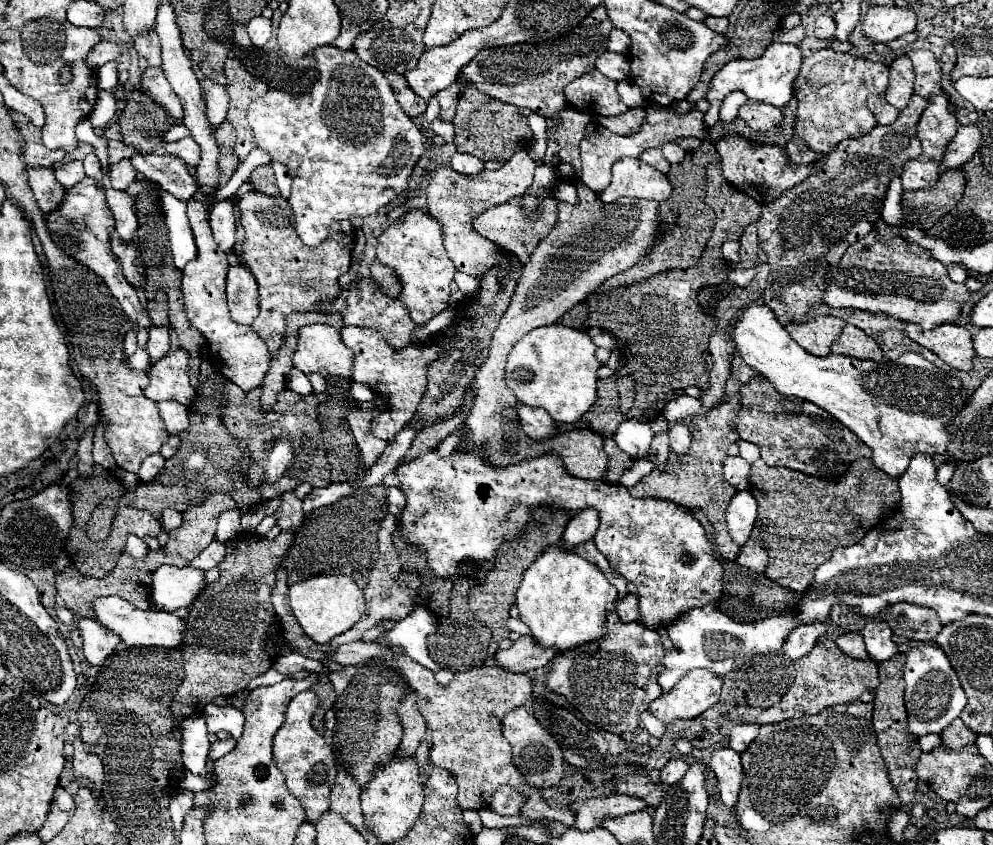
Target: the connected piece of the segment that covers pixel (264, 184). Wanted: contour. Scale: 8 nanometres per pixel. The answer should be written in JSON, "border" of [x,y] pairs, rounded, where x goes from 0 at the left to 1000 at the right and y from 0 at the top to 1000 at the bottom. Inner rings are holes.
{"border":[[[262,196],[254,204],[254,208],[250,211],[250,215],[256,218],[256,222],[260,227],[268,227],[268,230],[282,230],[280,220],[278,220],[278,208],[274,196]]]}

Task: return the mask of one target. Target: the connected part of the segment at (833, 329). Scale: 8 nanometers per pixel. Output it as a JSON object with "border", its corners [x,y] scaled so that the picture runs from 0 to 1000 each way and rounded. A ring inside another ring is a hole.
{"border":[[[824,374],[816,381],[792,383],[792,391],[808,412],[812,412],[812,417],[820,421],[834,421],[836,409],[844,402],[850,386],[852,386],[852,379],[848,376]]]}

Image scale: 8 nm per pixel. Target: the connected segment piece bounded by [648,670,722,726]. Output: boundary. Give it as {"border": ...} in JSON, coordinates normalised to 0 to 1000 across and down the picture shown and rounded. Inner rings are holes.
{"border":[[[697,793],[673,821],[661,826],[653,843],[671,859],[681,852],[697,852],[725,828],[725,814],[727,805],[723,800]]]}

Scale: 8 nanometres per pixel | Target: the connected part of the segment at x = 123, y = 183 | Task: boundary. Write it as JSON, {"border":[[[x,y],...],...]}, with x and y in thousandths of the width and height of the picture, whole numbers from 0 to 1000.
{"border":[[[121,189],[117,194],[111,194],[109,199],[111,204],[111,218],[117,225],[127,225],[129,218],[133,218],[137,213],[137,199],[133,196],[131,189]]]}

